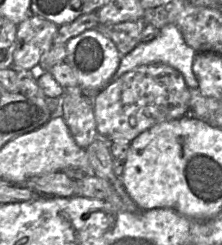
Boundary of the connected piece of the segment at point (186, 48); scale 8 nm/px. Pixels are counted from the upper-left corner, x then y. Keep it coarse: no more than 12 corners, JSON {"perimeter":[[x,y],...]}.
{"perimeter":[[167,24],[122,56],[111,81],[136,67],[162,63],[198,88],[196,50]]}

